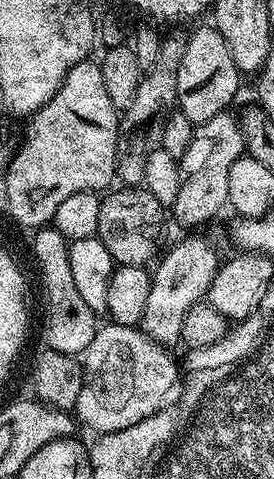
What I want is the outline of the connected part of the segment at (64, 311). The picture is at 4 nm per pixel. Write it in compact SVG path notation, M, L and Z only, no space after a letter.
M51 225L38 228L38 230L39 259L42 259L47 287L50 288L51 293L52 308L48 338L60 351L75 351L82 356L83 351L89 345L89 341L93 341L97 330L96 313L93 309L89 309L89 305L85 305L81 293L77 293L73 273L69 270L69 253L67 252L69 240Z

